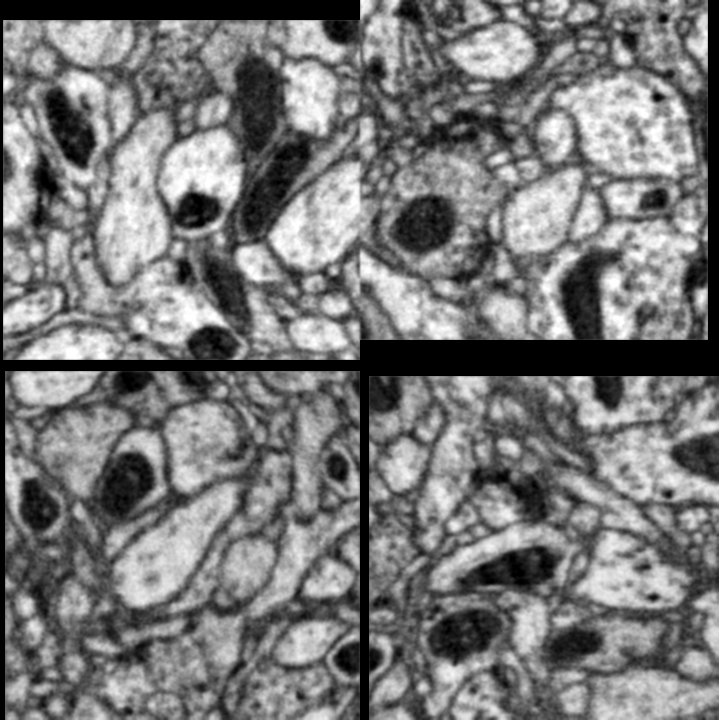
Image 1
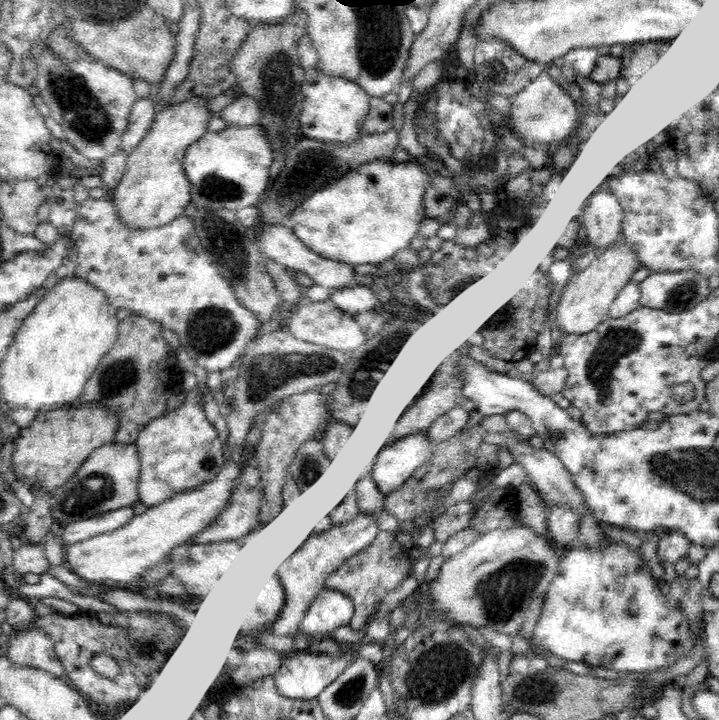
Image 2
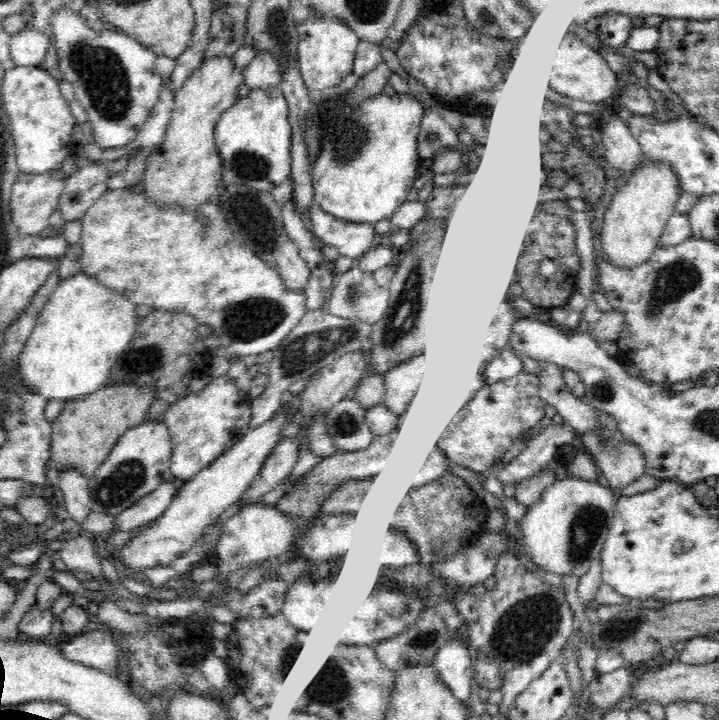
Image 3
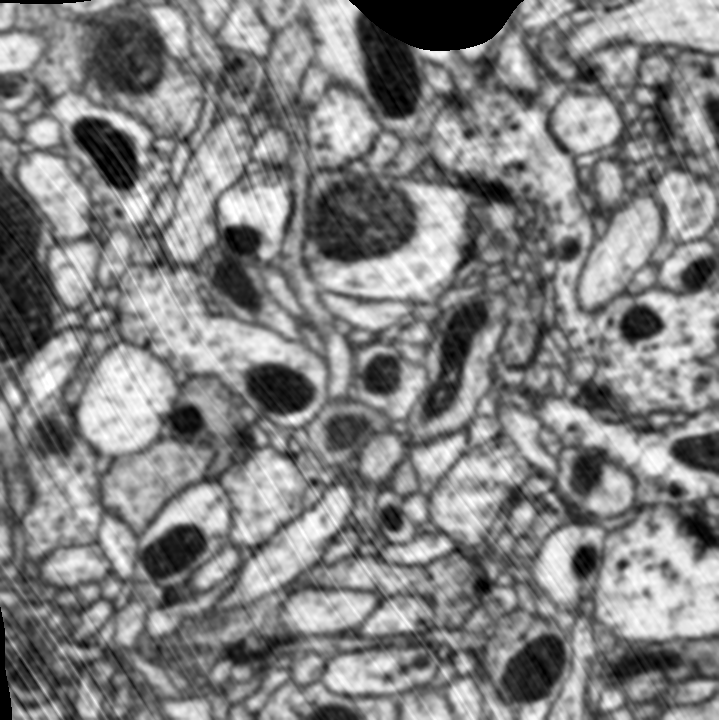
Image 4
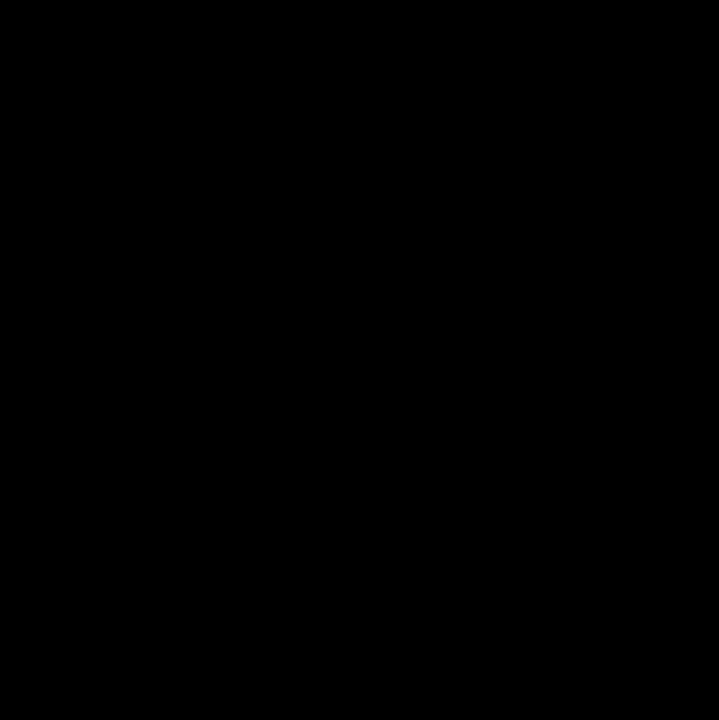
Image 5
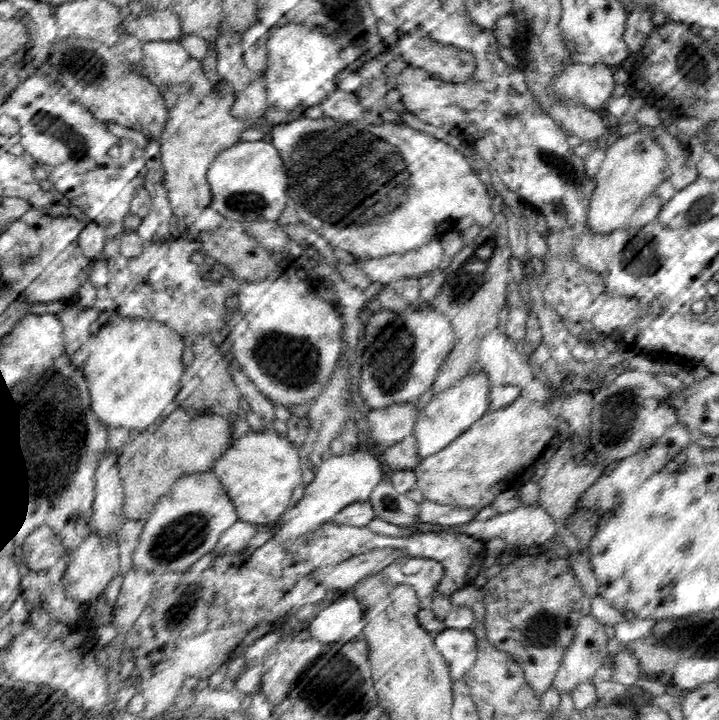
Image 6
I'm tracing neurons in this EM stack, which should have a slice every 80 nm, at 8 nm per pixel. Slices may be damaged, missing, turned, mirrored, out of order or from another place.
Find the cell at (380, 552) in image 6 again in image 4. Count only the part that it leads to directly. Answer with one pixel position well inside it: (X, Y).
(311, 612)

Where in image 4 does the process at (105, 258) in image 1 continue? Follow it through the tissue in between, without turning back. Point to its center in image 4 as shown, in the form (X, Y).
(220, 160)

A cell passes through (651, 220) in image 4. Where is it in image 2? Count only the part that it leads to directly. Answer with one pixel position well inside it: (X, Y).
(586, 301)

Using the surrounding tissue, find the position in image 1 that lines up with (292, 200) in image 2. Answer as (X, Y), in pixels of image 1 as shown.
(267, 207)

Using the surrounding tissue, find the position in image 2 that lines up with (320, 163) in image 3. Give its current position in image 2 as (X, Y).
(301, 195)

